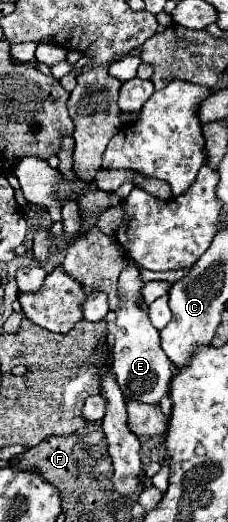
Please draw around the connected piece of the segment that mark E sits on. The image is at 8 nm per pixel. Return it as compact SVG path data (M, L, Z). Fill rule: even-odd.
M135 261L121 271L119 277L119 305L115 309L115 335L113 335L113 363L111 371L121 385L121 391L127 399L143 401L143 403L159 403L163 395L169 393L169 381L177 373L169 357L159 343L159 331L151 325L147 311L141 307L141 269Z

